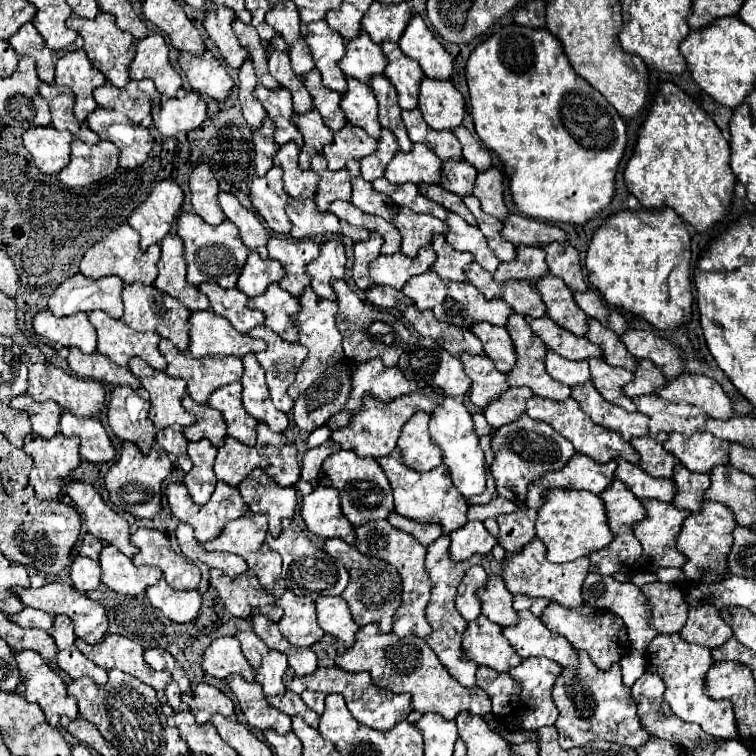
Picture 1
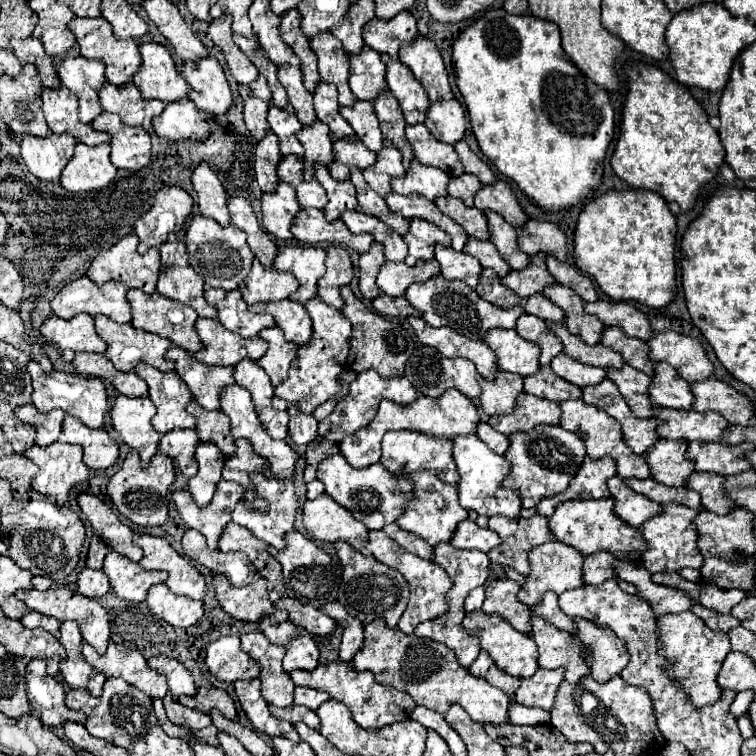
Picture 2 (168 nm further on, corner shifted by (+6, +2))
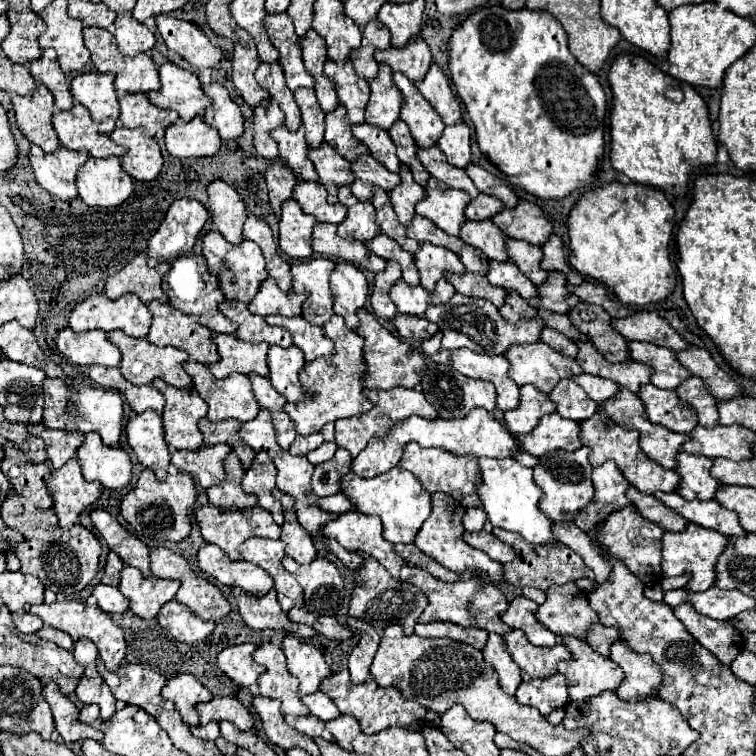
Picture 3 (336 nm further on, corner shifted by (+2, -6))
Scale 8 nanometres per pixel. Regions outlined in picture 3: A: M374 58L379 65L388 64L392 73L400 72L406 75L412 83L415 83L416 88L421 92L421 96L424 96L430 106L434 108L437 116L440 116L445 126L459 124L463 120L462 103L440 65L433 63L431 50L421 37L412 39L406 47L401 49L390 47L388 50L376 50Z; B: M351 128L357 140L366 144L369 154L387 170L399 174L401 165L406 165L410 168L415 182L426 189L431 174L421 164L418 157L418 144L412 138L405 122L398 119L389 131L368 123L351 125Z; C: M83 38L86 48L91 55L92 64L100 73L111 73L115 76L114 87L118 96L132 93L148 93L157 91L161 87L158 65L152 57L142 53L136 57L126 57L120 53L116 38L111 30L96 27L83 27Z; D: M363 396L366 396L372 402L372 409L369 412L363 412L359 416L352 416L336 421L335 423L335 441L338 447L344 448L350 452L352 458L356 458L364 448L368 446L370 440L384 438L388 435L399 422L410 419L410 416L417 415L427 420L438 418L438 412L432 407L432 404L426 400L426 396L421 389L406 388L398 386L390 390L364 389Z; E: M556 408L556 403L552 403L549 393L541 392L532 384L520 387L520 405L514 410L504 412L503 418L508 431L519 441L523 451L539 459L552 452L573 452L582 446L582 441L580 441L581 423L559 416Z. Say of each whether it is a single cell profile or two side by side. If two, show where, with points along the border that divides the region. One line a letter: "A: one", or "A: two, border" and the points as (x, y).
A: two, border (432, 62), (423, 78), (415, 83)
B: two, border (388, 131), (387, 134), (394, 144), (395, 153), (401, 164)
C: one
D: one
E: two, border (555, 413), (546, 413), (529, 433), (515, 436)

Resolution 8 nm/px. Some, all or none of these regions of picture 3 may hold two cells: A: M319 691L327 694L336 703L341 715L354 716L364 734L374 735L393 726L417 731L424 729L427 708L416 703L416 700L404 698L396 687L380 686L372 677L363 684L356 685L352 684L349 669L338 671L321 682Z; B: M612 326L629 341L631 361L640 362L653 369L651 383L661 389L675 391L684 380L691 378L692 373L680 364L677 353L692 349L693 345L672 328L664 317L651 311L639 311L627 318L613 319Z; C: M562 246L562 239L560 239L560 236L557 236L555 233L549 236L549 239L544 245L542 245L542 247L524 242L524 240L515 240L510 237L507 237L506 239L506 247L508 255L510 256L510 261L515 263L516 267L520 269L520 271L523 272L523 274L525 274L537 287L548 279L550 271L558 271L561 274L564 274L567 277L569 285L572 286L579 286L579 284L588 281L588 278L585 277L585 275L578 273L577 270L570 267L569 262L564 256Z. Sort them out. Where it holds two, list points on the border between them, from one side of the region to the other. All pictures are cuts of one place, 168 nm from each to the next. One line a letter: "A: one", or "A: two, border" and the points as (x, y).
A: one
B: two, border (629, 342), (632, 340), (650, 341), (672, 349), (676, 353)
C: two, border (541, 247), (542, 257), (540, 265), (548, 273)

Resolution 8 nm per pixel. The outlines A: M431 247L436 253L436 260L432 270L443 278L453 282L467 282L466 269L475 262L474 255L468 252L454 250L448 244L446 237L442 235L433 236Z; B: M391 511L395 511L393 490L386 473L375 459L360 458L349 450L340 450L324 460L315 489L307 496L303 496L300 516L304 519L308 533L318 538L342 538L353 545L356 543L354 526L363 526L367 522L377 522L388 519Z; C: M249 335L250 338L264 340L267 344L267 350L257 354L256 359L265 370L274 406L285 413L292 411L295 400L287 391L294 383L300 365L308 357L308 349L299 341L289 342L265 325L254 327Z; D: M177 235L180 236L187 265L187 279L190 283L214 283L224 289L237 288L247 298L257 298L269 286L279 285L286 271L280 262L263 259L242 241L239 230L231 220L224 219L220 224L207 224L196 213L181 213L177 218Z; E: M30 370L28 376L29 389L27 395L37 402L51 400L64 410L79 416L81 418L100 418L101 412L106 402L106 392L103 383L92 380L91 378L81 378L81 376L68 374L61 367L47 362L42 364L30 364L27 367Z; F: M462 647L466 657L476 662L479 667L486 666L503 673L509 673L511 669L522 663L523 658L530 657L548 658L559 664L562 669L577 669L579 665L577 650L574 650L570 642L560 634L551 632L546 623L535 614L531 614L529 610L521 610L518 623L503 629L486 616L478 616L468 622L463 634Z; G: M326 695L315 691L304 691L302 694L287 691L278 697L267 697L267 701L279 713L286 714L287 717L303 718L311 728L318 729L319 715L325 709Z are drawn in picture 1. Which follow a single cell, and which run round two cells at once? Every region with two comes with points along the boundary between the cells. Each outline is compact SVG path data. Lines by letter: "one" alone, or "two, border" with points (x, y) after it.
A: one
B: two, border (317, 483), (333, 487), (338, 492), (341, 511), (354, 525)
C: one
D: two, border (251, 252), (241, 269), (241, 274), (236, 282), (237, 287)
E: one
F: two, border (503, 629), (503, 636), (522, 658)
G: two, border (299, 694), (299, 697), (319, 714)

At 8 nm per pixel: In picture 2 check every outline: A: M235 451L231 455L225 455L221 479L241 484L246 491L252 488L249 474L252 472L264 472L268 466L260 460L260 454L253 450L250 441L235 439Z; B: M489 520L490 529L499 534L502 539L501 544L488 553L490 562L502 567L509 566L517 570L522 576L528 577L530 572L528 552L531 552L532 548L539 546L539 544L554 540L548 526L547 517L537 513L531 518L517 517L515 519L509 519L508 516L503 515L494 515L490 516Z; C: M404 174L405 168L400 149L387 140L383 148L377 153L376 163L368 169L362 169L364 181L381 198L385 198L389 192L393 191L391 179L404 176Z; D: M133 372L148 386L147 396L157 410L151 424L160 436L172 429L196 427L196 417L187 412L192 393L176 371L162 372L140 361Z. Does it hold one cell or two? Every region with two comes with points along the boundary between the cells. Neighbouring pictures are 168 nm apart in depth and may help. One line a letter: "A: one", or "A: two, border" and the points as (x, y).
A: one
B: one
C: one
D: one

